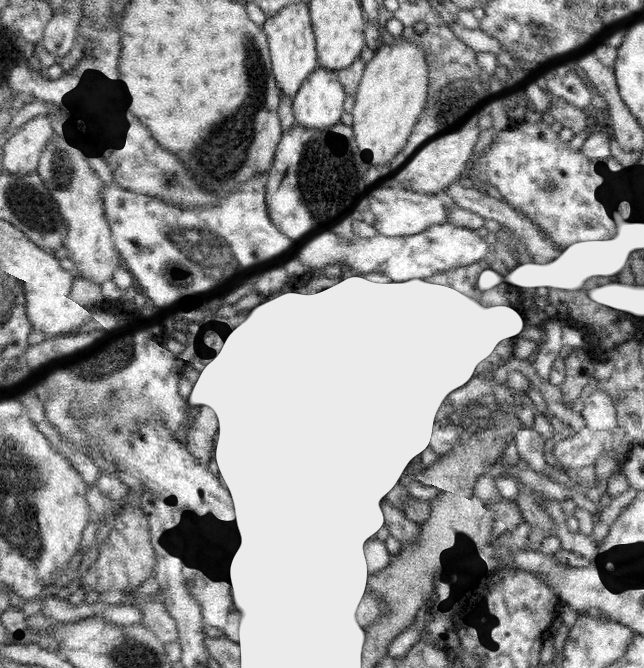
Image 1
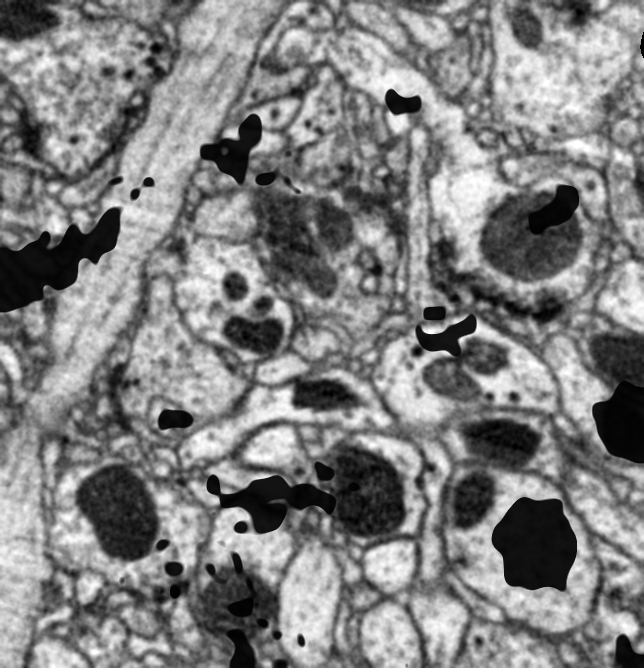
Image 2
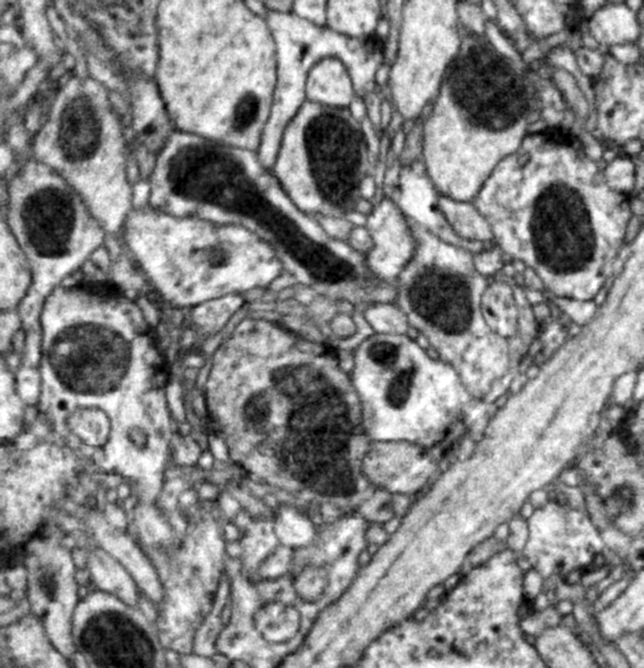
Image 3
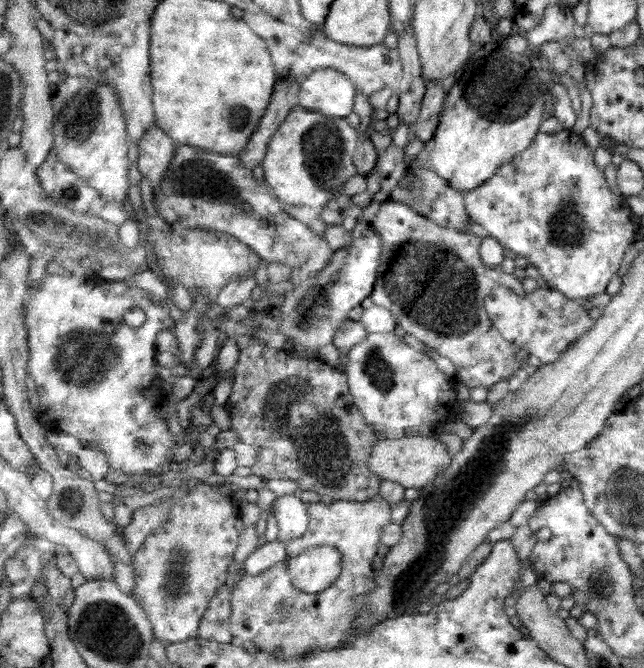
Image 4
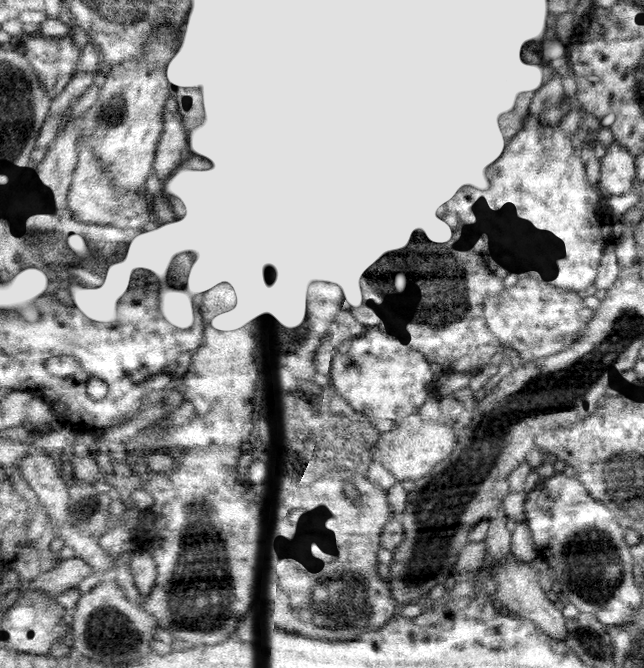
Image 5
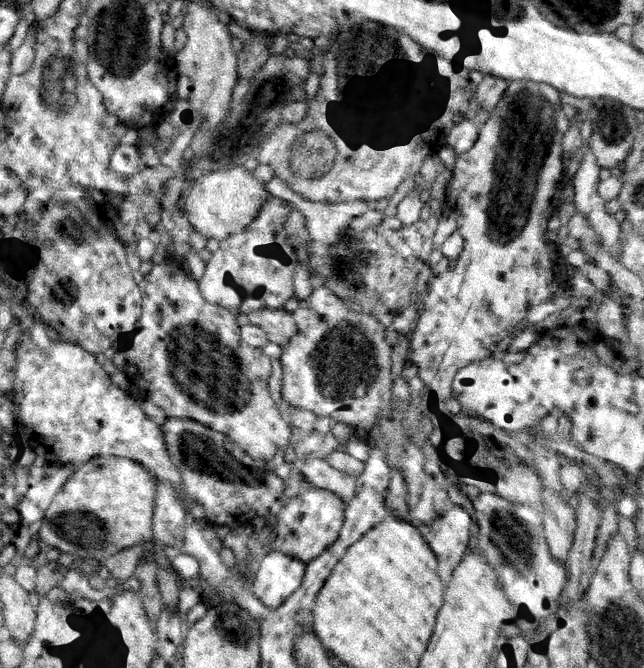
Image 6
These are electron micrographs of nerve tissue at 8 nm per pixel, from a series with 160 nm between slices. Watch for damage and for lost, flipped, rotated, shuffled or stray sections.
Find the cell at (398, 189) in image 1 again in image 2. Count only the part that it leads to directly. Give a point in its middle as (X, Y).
(274, 446)

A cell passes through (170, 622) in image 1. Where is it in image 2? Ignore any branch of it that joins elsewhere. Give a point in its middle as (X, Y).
(429, 33)

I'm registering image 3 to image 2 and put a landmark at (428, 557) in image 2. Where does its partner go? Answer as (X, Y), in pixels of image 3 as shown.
(295, 76)

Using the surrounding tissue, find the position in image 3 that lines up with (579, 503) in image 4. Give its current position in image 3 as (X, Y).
(575, 507)

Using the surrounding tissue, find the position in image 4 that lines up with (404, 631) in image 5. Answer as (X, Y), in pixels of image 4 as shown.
(408, 632)

